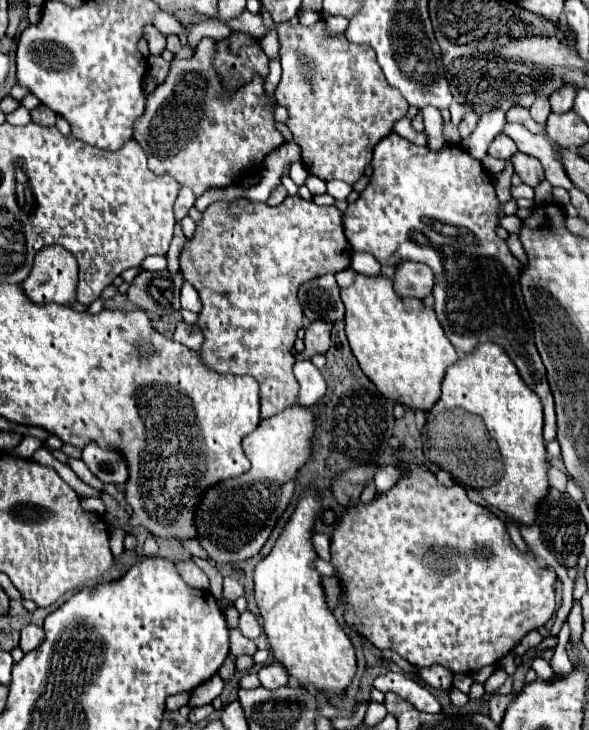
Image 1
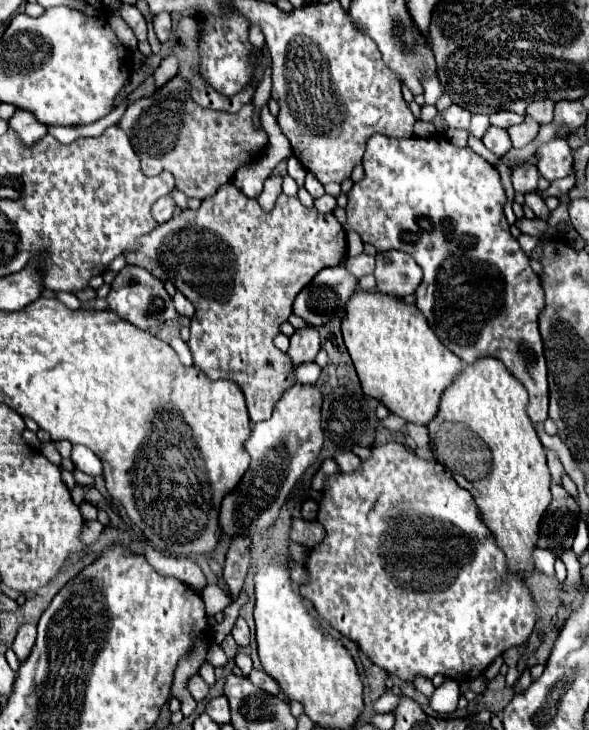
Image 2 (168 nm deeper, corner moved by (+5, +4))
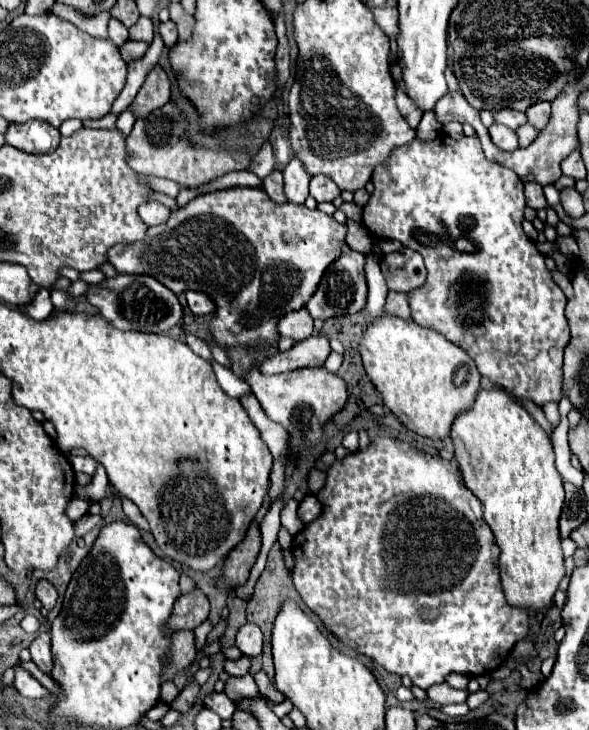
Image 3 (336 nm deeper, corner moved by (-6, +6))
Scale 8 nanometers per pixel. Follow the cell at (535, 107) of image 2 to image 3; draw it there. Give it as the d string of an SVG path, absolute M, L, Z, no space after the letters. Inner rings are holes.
M551 102L533 104L531 108L525 110L525 116L527 116L531 126L535 126L537 130L543 130L547 126L547 122L549 122L549 116L551 116Z

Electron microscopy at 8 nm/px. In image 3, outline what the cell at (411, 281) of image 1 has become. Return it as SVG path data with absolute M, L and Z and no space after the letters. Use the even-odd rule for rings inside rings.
M401 248L397 252L385 254L379 264L381 264L383 278L387 282L387 288L395 292L415 290L423 286L425 276L427 276L421 254L409 248Z

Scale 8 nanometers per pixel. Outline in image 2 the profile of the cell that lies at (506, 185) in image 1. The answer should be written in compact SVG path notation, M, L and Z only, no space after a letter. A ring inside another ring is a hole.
M526 118L522 124L508 128L508 134L512 138L512 146L514 148L522 148L522 146L530 144L536 138L538 128L540 128L540 124L534 118Z

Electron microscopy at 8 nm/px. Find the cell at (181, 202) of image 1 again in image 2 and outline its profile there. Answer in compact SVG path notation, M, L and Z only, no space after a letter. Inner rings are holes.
M166 194L164 198L160 198L154 206L152 206L152 216L158 220L158 222L168 222L174 214L174 208L176 208L176 202L172 198L172 194Z

